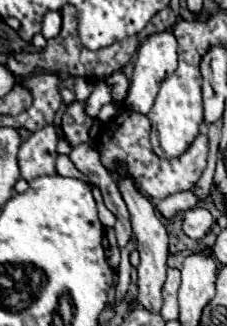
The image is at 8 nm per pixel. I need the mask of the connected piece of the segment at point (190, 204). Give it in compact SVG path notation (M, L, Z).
M181 191L181 193L173 193L169 197L165 197L163 201L159 201L155 207L157 211L165 217L165 219L173 219L175 215L197 207L197 197L193 195L193 191Z

